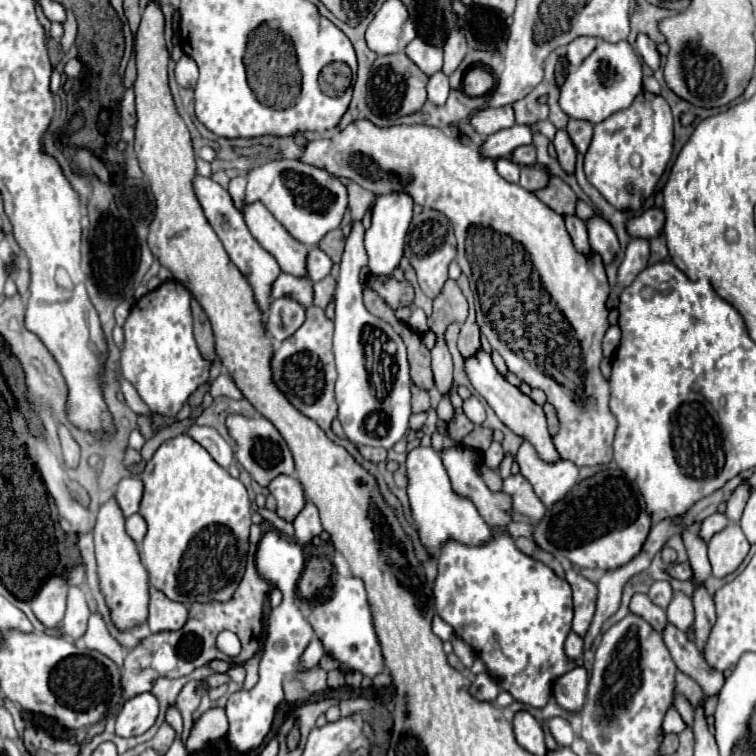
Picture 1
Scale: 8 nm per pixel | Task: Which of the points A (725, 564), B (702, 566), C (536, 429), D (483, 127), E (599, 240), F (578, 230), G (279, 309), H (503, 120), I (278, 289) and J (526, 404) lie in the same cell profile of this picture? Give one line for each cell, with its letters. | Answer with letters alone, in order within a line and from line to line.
A
B
C J
D H
E
F
G
I

